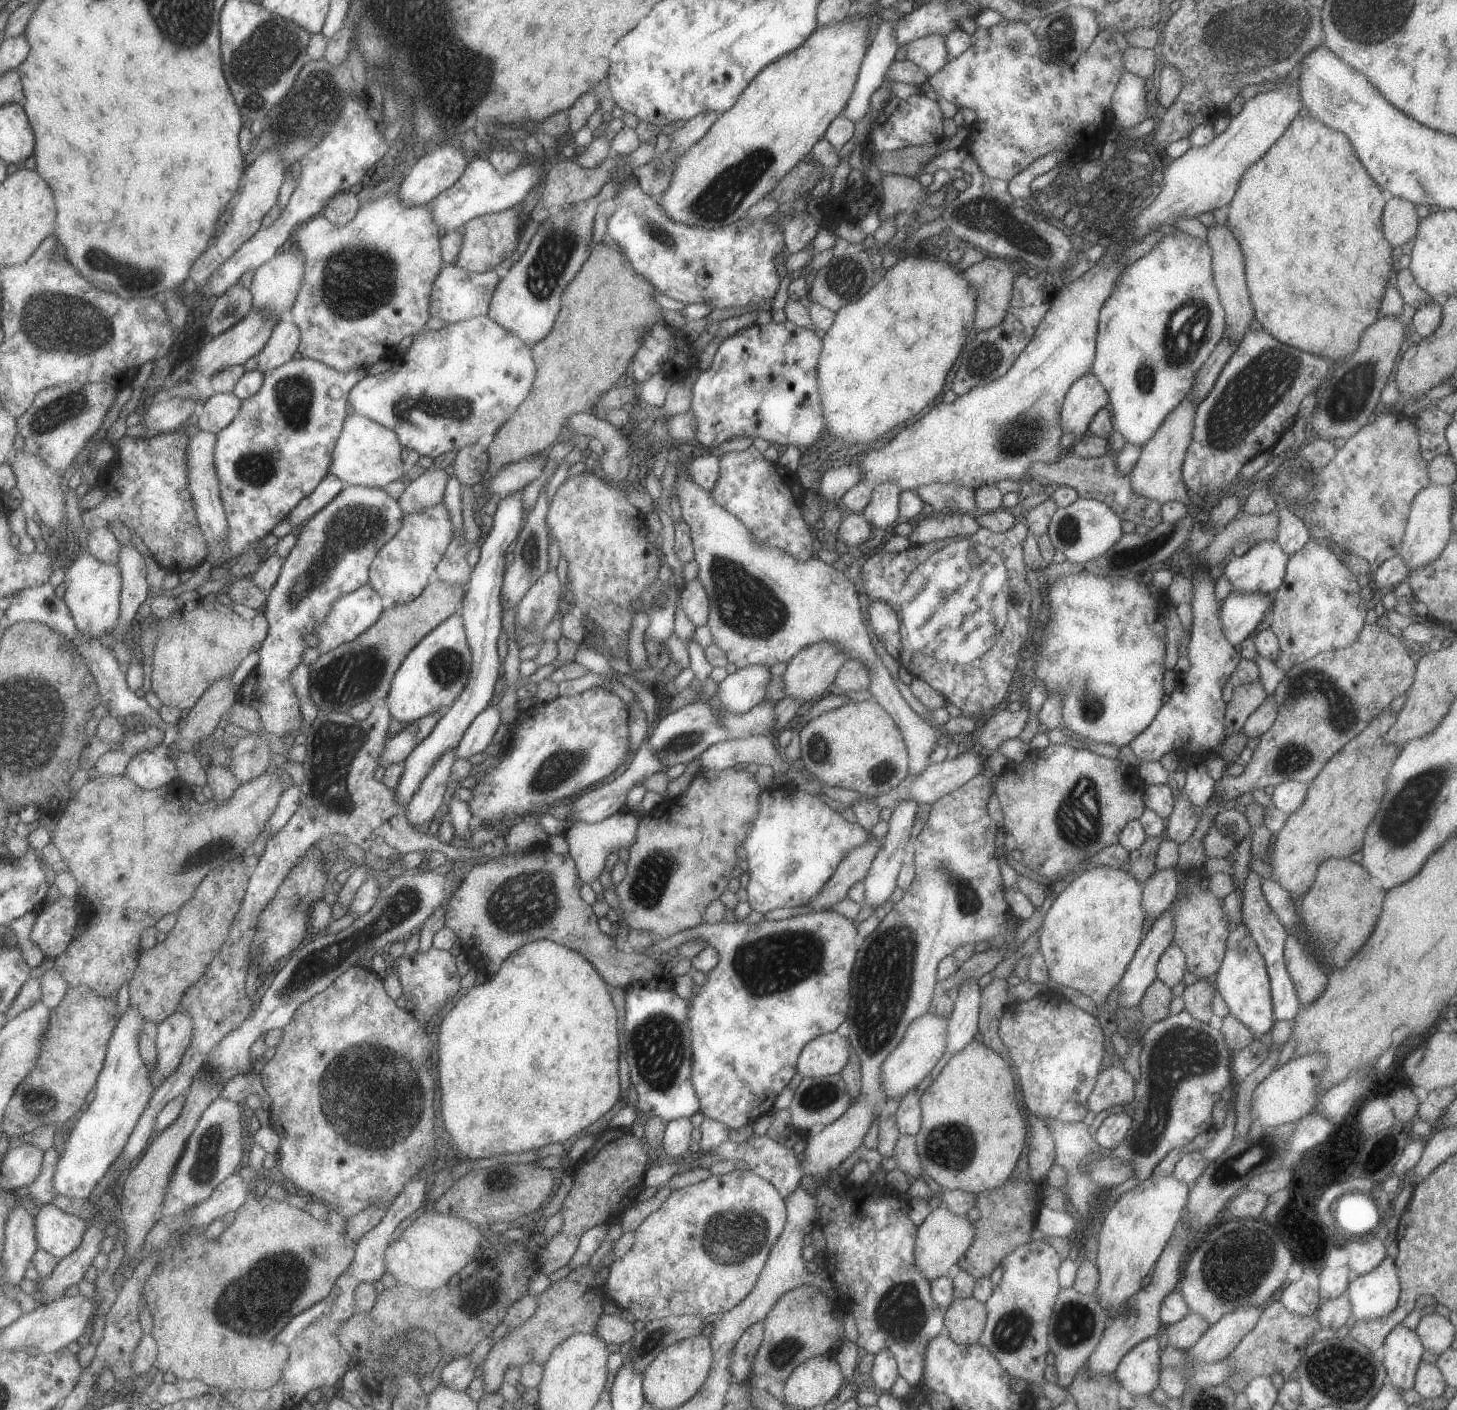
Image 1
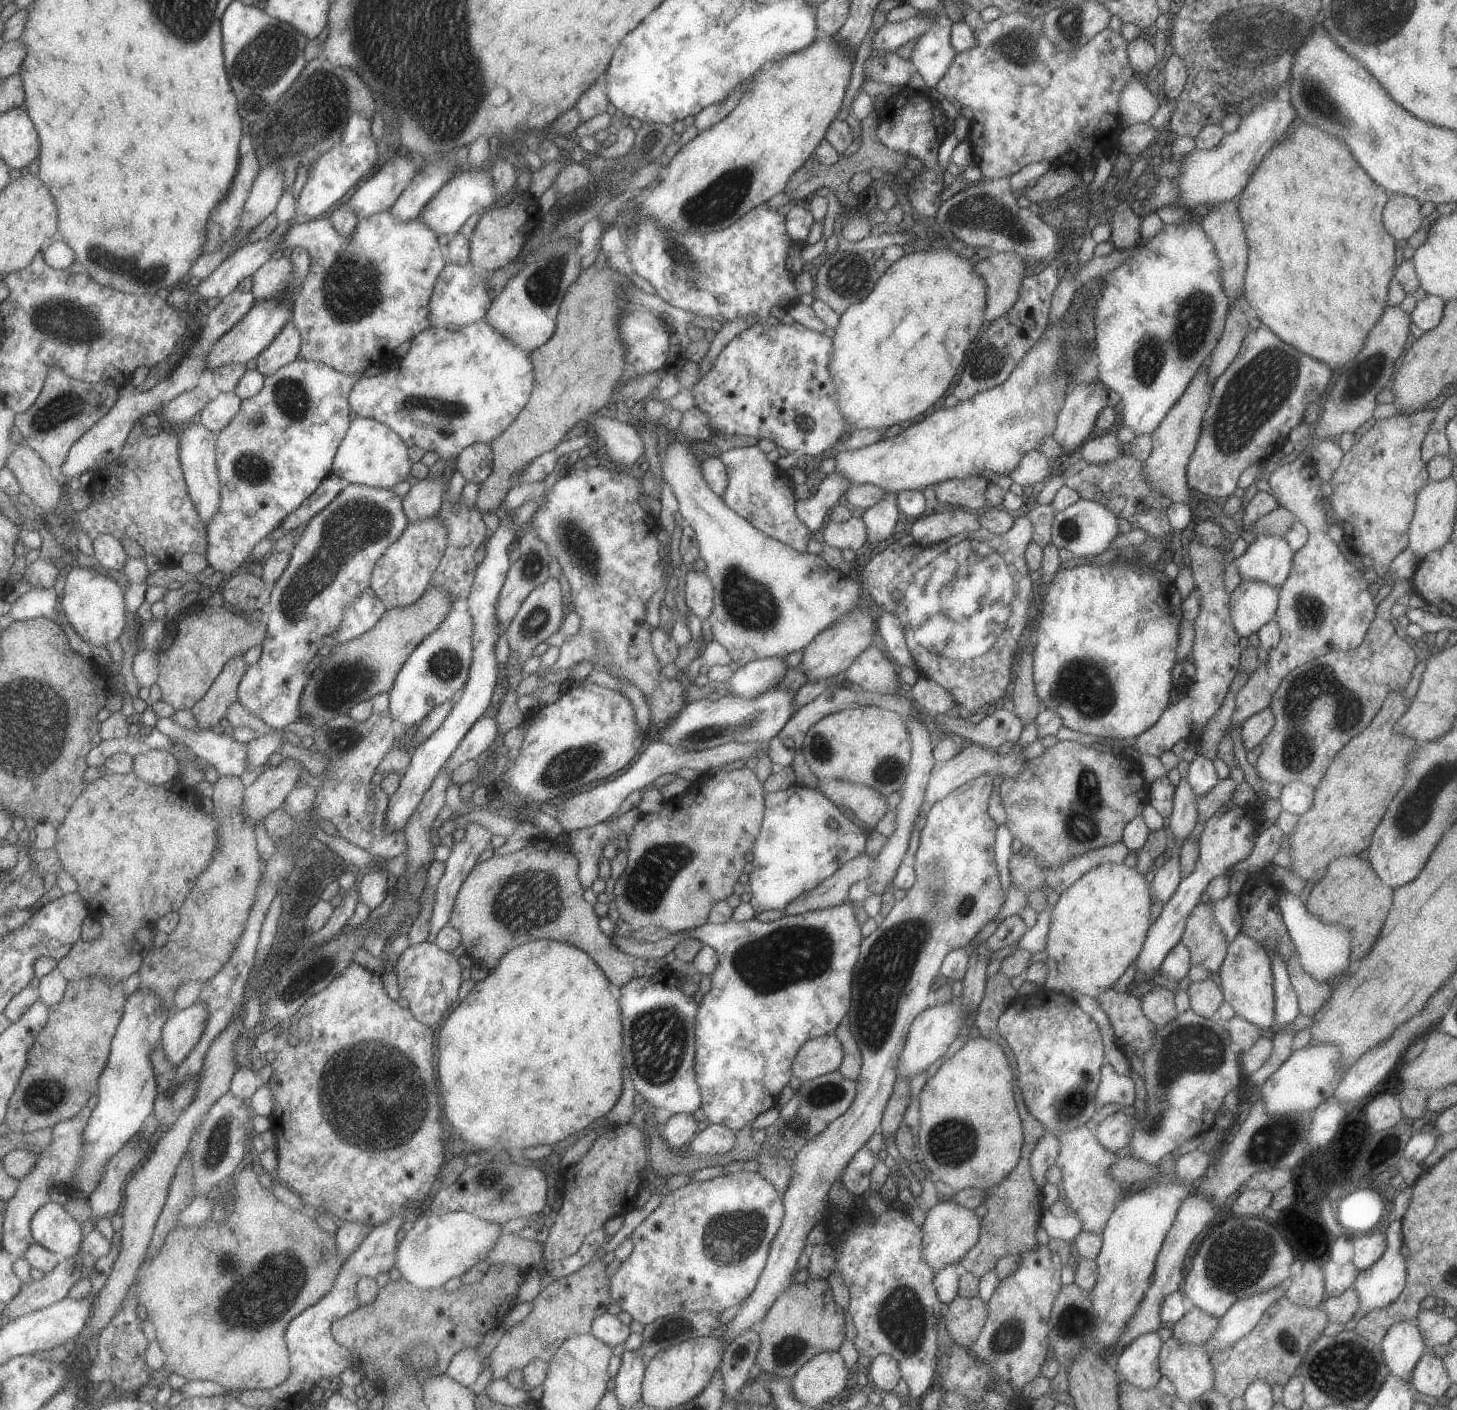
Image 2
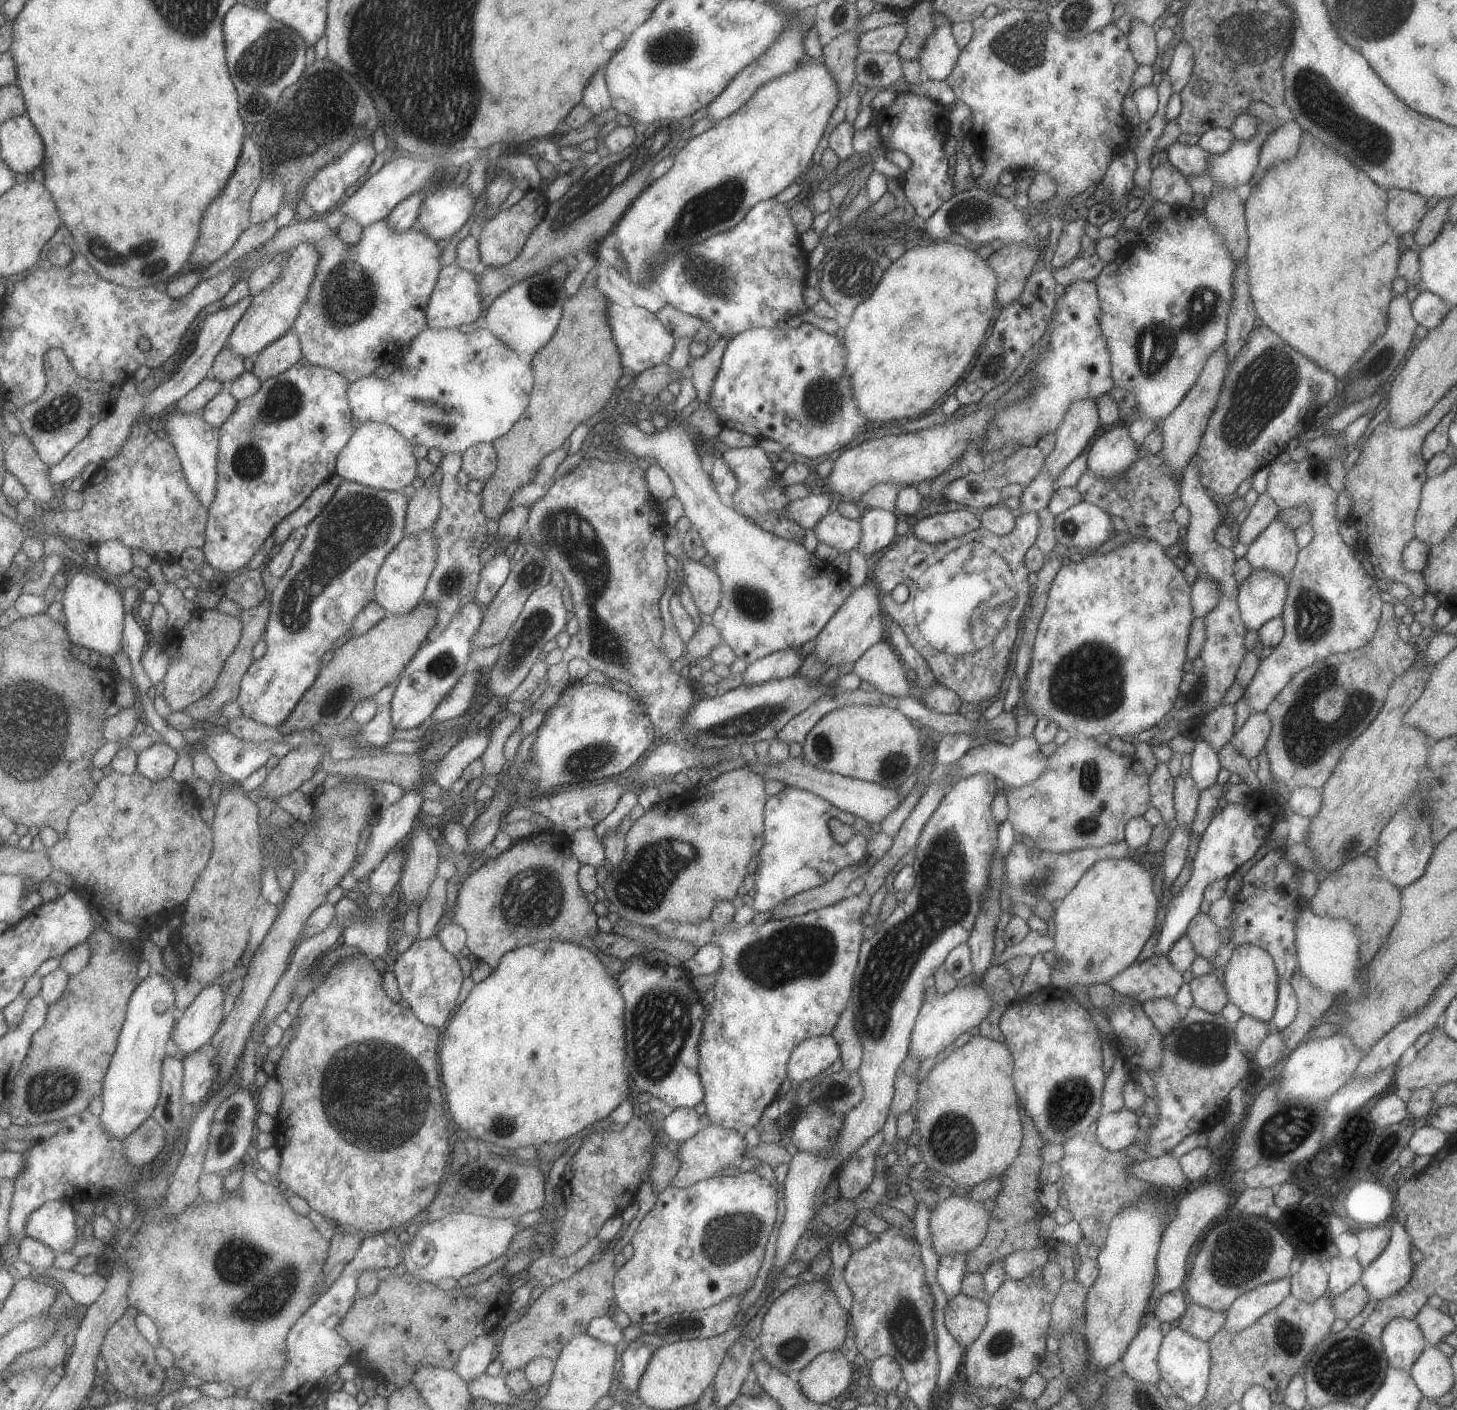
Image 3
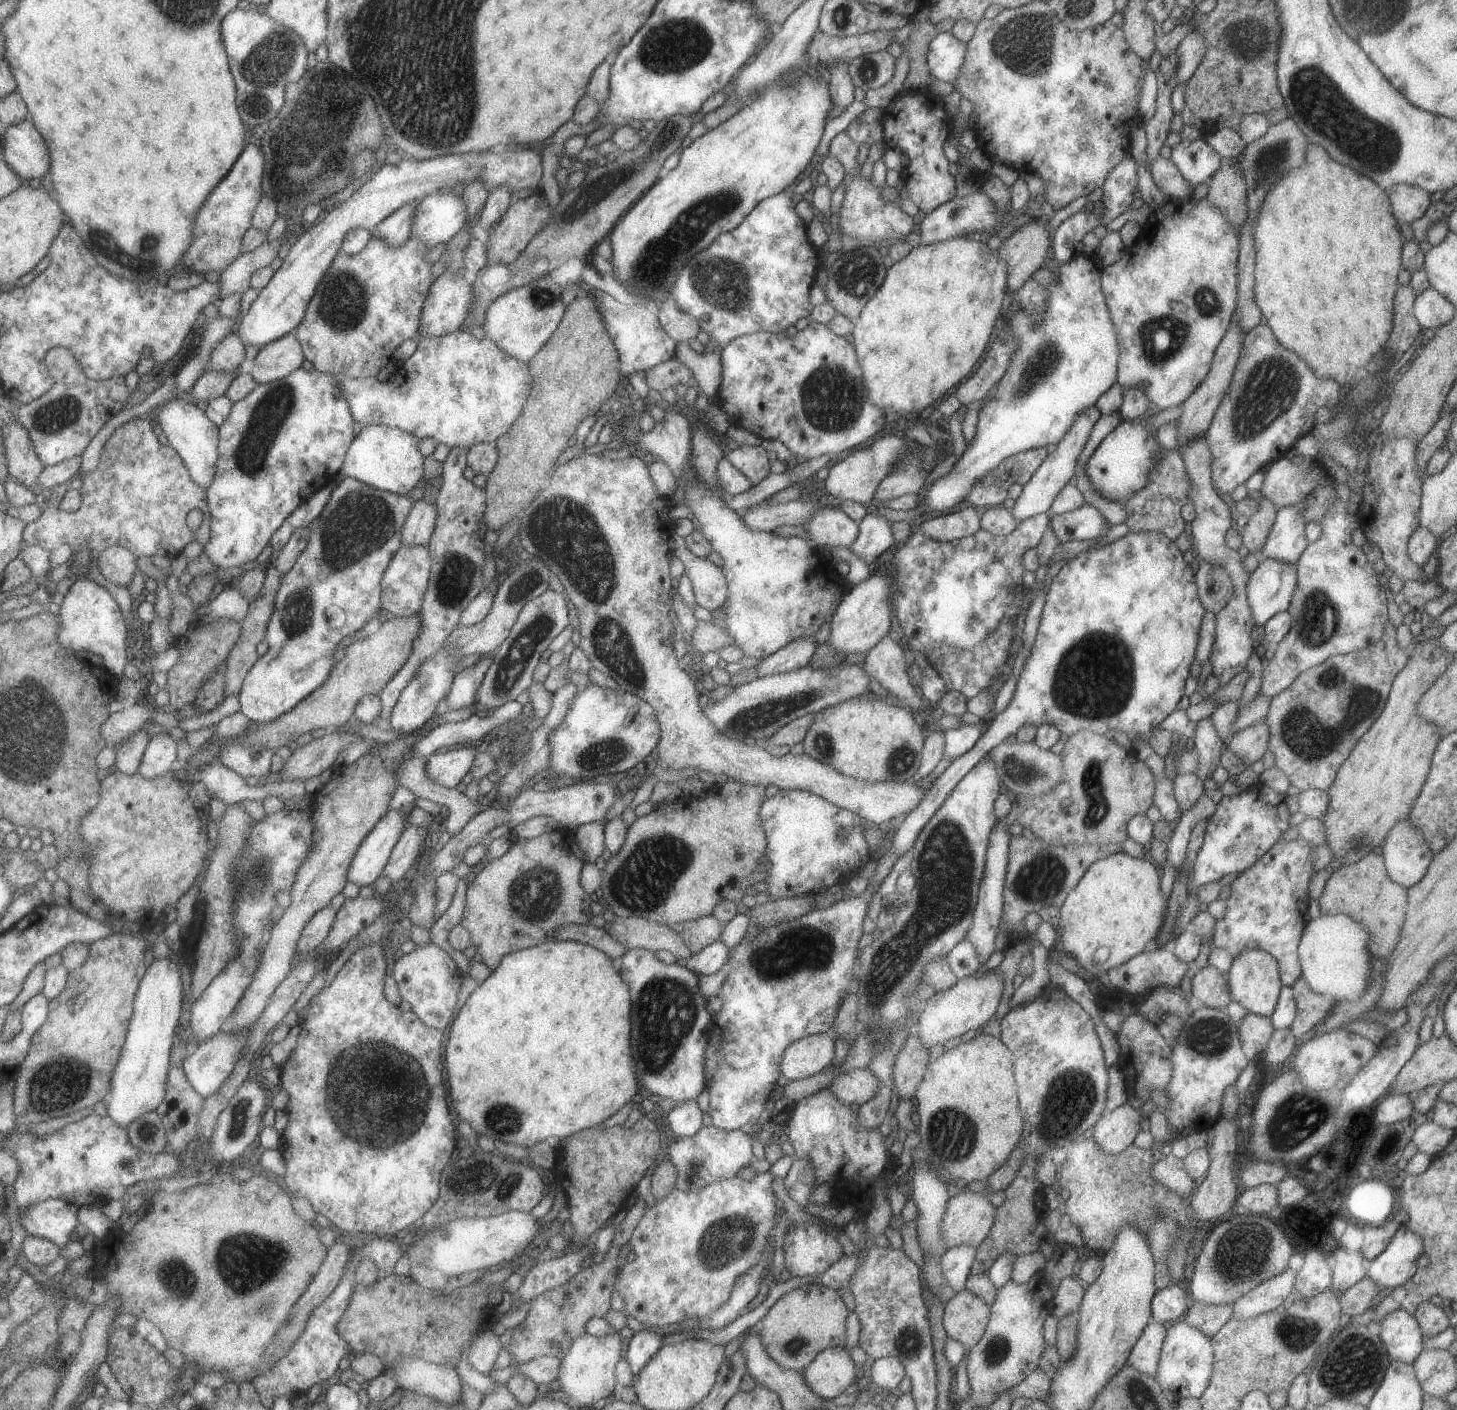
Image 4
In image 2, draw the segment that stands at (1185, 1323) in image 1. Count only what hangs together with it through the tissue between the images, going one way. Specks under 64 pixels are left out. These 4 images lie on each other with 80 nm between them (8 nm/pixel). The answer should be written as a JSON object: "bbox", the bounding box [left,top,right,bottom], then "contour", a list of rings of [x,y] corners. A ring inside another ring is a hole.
{"bbox":[1173,1305,1219,1344],"contour":[[[1190,1305],[1187,1313],[1177,1320],[1173,1336],[1192,1344],[1205,1344],[1212,1338],[1219,1325],[1219,1318]]]}

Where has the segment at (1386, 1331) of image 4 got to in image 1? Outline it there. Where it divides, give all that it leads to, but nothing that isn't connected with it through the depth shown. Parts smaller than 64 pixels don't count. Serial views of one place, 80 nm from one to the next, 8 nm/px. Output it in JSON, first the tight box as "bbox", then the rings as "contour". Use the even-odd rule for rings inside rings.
{"bbox":[1383,1323,1425,1390],"contour":[[[1401,1323],[1395,1325],[1387,1333],[1383,1348],[1388,1381],[1400,1390],[1414,1388],[1415,1374],[1425,1351],[1417,1332]]]}

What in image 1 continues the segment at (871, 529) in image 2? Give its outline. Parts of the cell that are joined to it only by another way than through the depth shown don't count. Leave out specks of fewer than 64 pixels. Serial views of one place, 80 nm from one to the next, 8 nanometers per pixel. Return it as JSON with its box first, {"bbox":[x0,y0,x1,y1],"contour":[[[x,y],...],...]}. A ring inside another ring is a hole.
{"bbox":[863,480,903,529],"contour":[[[885,480],[882,485],[876,485],[873,488],[870,502],[863,510],[863,517],[872,528],[885,529],[888,526],[895,526],[896,519],[899,517],[899,496],[903,490],[893,481]]]}

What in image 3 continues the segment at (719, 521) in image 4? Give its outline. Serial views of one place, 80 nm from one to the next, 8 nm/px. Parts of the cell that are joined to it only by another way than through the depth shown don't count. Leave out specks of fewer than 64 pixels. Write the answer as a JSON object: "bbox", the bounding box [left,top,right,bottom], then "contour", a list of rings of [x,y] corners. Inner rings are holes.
{"bbox":[616,416,854,662],"contour":[[[672,416],[668,419],[667,427],[657,430],[654,434],[642,432],[637,425],[625,425],[618,428],[616,438],[620,440],[618,448],[622,450],[624,457],[653,457],[671,478],[675,496],[683,502],[685,516],[702,537],[707,554],[716,562],[714,570],[718,573],[723,595],[718,608],[712,614],[712,624],[718,628],[724,643],[734,650],[737,658],[751,662],[779,650],[800,648],[818,636],[854,590],[853,586],[846,575],[832,563],[820,560],[814,553],[808,552],[803,543],[773,535],[738,512],[736,508],[724,505],[708,473],[708,465],[700,456],[697,440],[690,431],[684,421]]]}

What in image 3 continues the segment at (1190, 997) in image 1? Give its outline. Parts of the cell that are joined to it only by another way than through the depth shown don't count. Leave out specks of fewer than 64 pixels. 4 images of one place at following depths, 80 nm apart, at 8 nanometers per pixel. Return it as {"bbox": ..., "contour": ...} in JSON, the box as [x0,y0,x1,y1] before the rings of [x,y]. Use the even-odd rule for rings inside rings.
{"bbox":[1190,974,1229,1015],"contour":[[[1216,974],[1194,977],[1190,983],[1193,1004],[1206,1012],[1218,1015],[1229,1003],[1227,990]]]}

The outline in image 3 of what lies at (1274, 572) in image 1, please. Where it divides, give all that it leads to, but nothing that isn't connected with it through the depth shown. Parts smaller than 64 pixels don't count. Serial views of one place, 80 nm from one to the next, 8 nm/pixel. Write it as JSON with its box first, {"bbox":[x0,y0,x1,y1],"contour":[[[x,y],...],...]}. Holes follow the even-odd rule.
{"bbox":[1244,517,1301,580],"contour":[[[1276,517],[1249,546],[1244,556],[1252,564],[1252,569],[1267,568],[1267,571],[1288,580],[1301,549],[1295,530]]]}

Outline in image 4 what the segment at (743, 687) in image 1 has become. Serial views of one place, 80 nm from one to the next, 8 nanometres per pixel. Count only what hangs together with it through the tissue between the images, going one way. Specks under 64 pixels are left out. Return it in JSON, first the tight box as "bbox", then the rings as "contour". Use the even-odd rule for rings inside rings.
{"bbox":[756,637,816,677],"contour":[[[815,637],[797,638],[769,657],[761,659],[759,665],[756,666],[759,671],[758,677],[802,668],[809,664],[816,648]]]}

